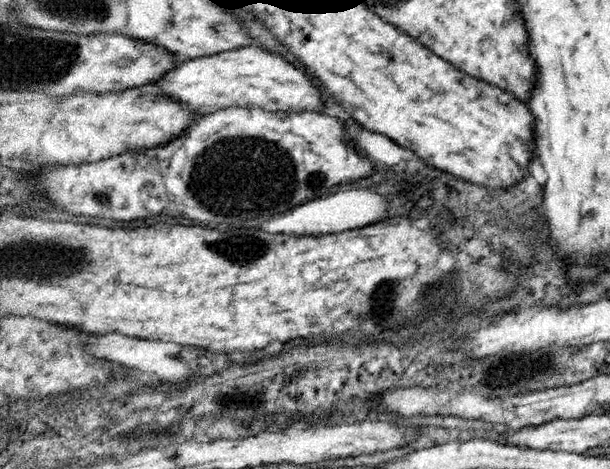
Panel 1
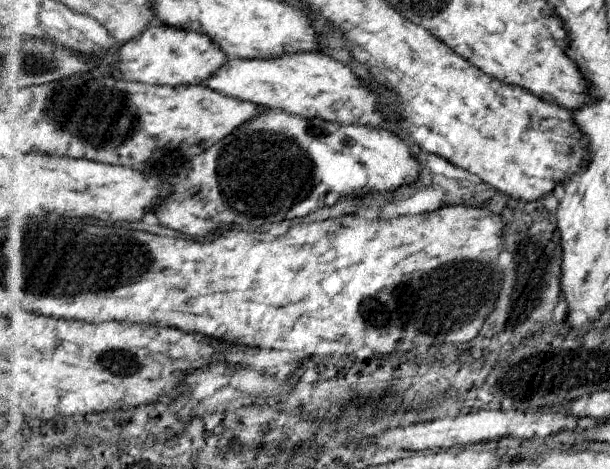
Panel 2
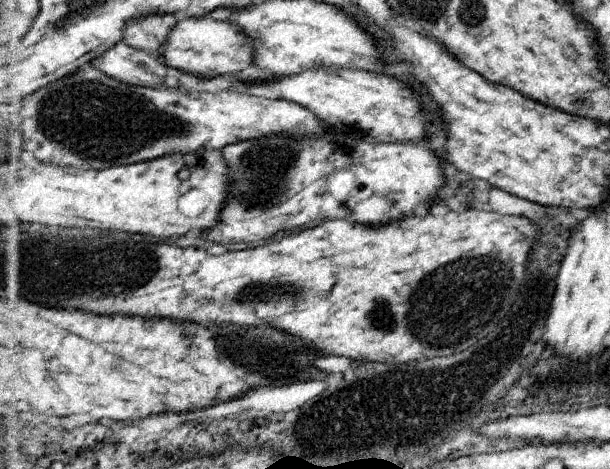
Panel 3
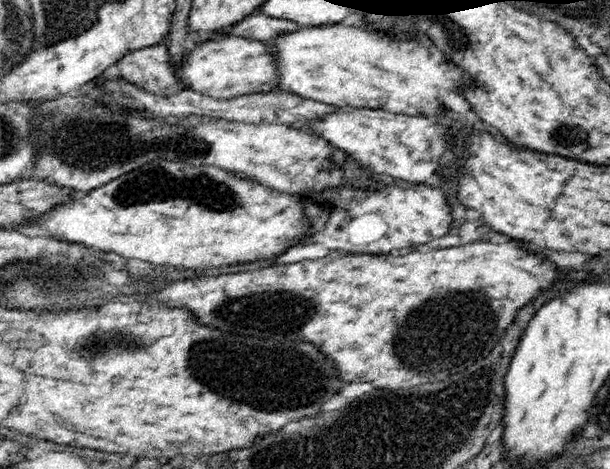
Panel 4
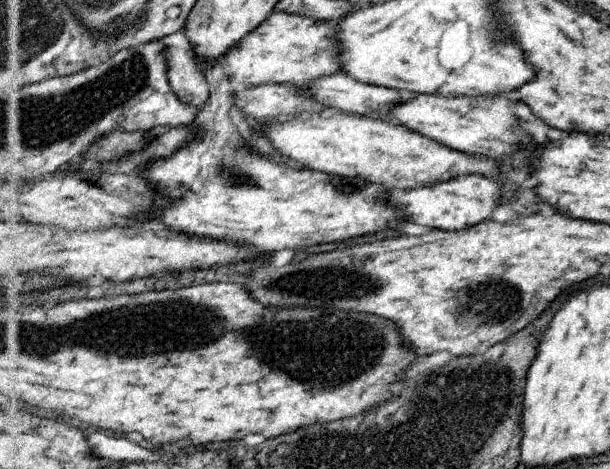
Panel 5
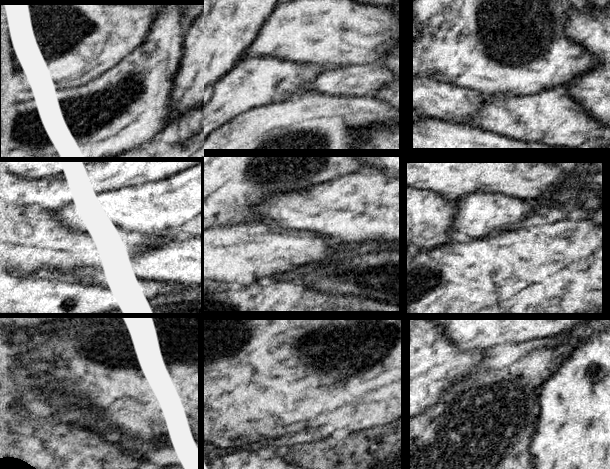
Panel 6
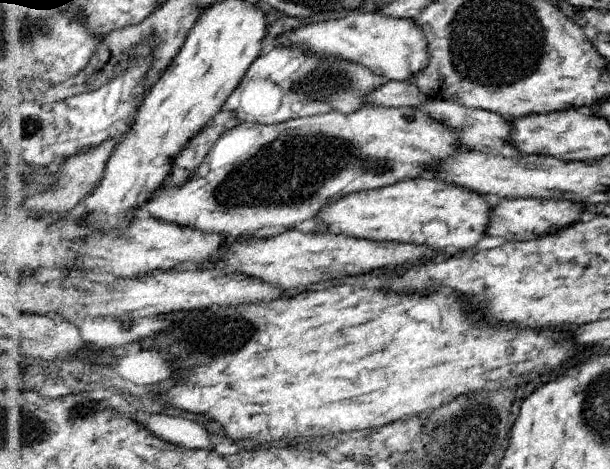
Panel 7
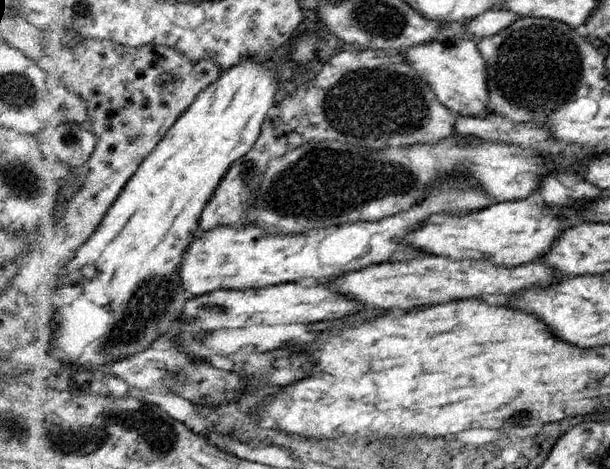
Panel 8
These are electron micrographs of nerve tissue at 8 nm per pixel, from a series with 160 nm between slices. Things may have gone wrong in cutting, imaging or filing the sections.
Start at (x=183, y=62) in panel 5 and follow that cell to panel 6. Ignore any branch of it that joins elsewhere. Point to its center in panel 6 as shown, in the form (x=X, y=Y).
(x=189, y=125)

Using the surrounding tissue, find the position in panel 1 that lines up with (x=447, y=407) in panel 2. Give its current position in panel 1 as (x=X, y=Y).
(x=427, y=412)

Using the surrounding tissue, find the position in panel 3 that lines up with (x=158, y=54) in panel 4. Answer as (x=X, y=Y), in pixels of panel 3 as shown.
(x=175, y=36)

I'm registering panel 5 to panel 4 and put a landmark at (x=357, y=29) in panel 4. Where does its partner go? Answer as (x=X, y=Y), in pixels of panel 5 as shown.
(x=373, y=3)

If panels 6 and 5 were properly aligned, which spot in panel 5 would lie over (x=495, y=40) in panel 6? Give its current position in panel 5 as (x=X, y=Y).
(x=474, y=54)

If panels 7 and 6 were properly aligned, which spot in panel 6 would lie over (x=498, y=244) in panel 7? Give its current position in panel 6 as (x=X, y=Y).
(x=496, y=247)

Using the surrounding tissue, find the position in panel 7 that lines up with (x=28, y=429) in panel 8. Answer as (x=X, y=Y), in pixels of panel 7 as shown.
(x=4, y=427)

